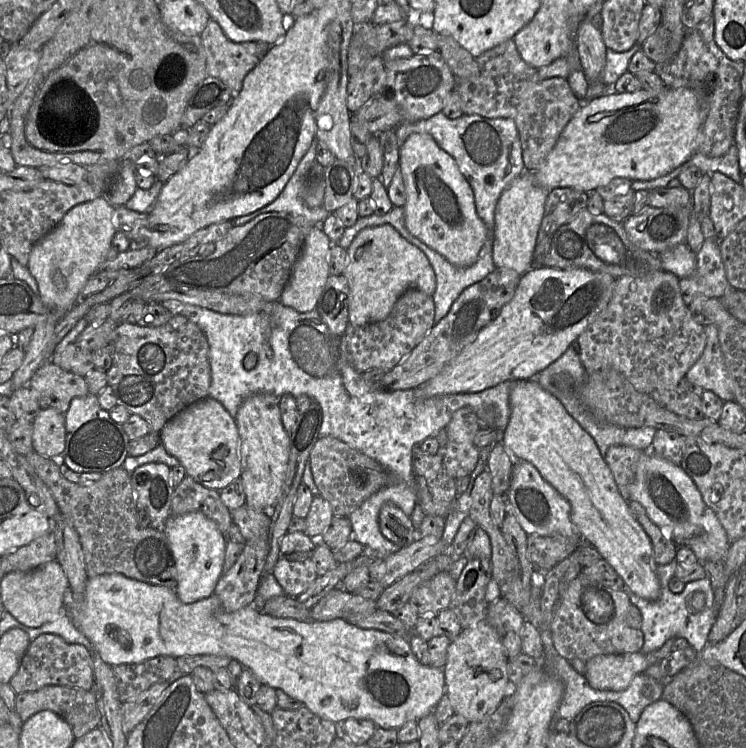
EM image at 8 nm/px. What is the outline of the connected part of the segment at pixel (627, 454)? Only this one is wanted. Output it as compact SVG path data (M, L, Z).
M625 445L611 446L604 460L612 472L621 496L630 501L629 489L634 482L637 465L645 452Z

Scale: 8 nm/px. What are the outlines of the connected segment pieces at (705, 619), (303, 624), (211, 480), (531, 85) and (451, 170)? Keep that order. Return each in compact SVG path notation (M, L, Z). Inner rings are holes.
M674 559L667 565L657 567L657 575L660 581L660 596L655 601L649 601L635 595L625 585L624 591L628 594L632 605L636 606L642 615L641 631L644 636L644 644L640 652L644 655L658 650L667 640L675 637L686 639L690 647L697 653L700 653L709 644L708 635L716 621L714 592L710 580L706 577L701 580L688 582L685 584L685 588L681 593L674 594L669 589L668 583L674 578L677 564L678 562ZM696 592L704 594L705 605L702 611L691 613L689 610L689 599Z
M119 573L102 574L88 578L83 599L79 602L75 602L71 595L66 595L66 606L77 629L88 638L93 646L93 649L99 653L102 660L112 667L119 664L140 663L160 655L166 655L174 658L204 654L228 656L237 660L244 668L250 670L262 683L262 685L268 685L274 689L283 690L290 697L301 701L304 706L306 706L314 714L321 718L330 720L335 724L343 723L349 718L358 718L371 720L375 723L376 727L398 730L406 722L412 720L418 721L433 712L445 693L445 678L443 669L434 668L429 665L422 665L412 652L407 640L408 637L391 635L380 630L362 629L341 618L325 622L282 619L271 617L256 609L254 606L247 606L235 612L229 613L223 609L219 598L214 594L194 603L185 604L179 600L175 590L127 578Z
M213 398L199 400L170 419L160 432L160 440L166 451L179 460L186 475L208 489L219 492L240 479L240 436L236 419Z
M514 39L485 51L476 61L479 74L469 79L456 79L454 86L462 100L464 114L514 119L520 135L524 166L529 171L537 170L582 102L572 91L567 79L540 79L538 69L522 59Z
M413 133L399 147L399 169L406 188L405 226L408 231L458 267L473 265L488 237L488 230L478 216L473 189L460 172L454 158L438 146L427 133Z

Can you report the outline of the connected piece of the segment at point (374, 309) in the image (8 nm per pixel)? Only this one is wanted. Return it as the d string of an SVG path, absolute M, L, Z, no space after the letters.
M390 224L366 227L355 236L347 249L344 275L349 285L349 323L353 326L363 326L387 318L398 298L407 289L416 288L430 296L436 289L435 272L426 255L405 240Z

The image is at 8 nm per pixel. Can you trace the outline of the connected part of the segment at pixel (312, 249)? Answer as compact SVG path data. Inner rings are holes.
M315 225L305 238L301 254L296 261L291 276L282 292L280 301L298 312L309 312L317 307L320 294L330 275L329 254L332 243L320 225Z

